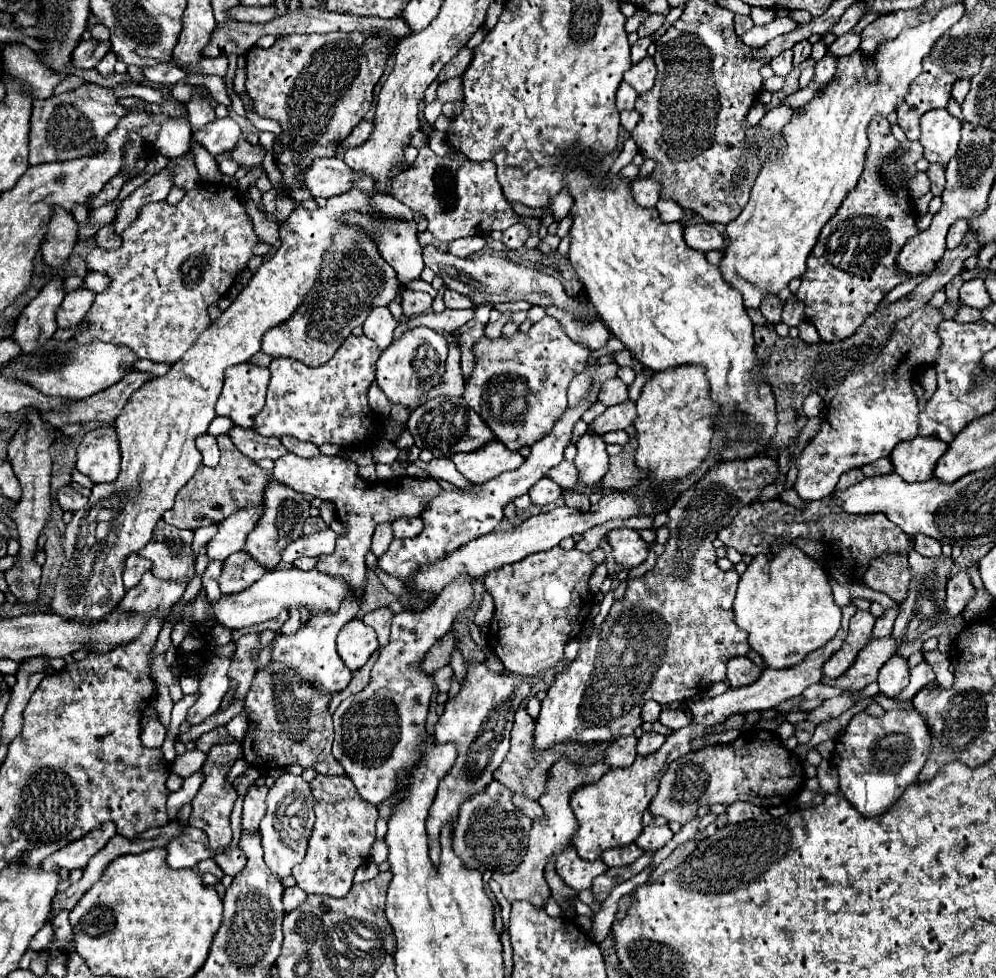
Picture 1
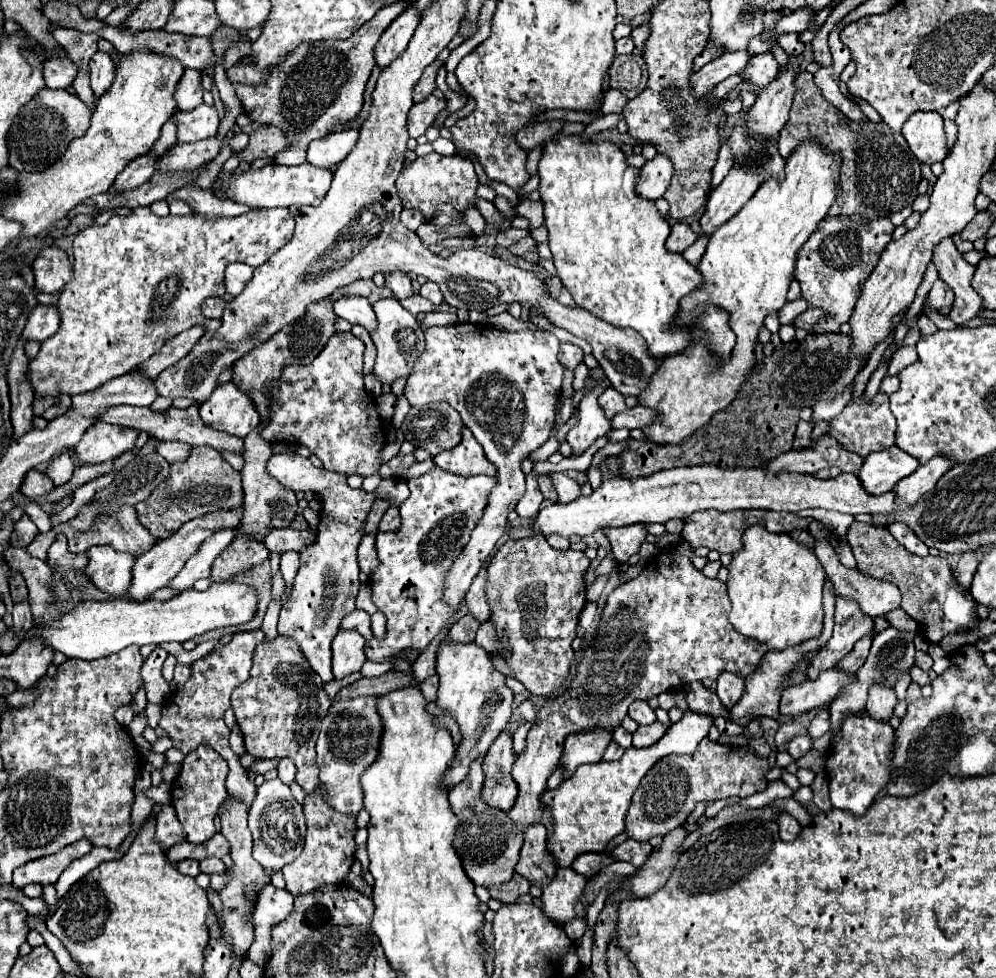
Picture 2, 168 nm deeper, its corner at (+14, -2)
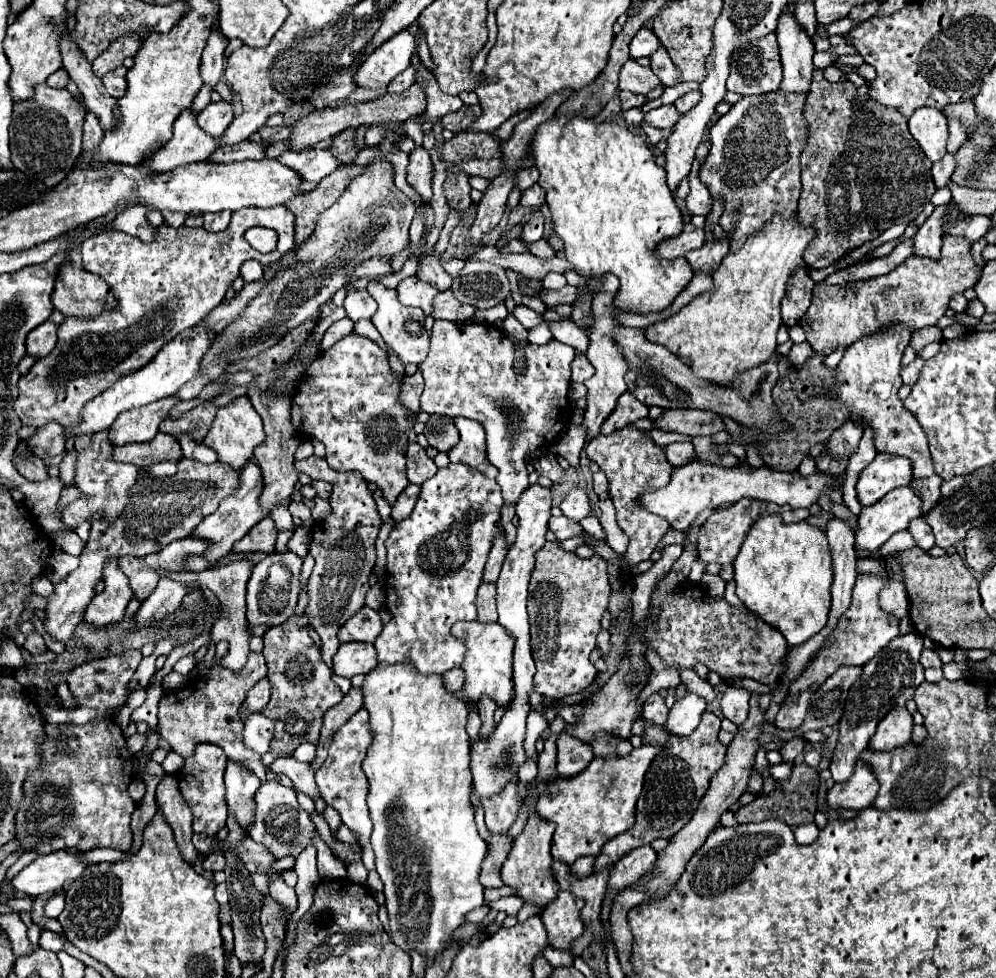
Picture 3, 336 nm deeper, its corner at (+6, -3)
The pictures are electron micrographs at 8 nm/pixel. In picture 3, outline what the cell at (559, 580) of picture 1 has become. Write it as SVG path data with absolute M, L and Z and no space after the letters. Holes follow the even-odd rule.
M547 542L545 548L537 552L527 602L531 652L537 666L535 692L561 700L585 690L593 682L597 670L589 662L589 654L595 648L609 596L611 584L607 562L601 556L579 558L575 552L561 550L559 542Z

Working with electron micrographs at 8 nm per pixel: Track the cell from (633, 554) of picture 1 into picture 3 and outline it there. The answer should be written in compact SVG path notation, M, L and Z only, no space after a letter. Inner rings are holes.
M629 424L609 436L593 438L585 446L585 452L589 460L595 462L605 472L609 480L609 494L617 510L618 526L621 526L621 530L631 538L631 544L625 552L627 564L639 564L643 560L649 560L651 552L657 548L661 538L667 534L669 522L661 516L653 516L651 512L645 512L645 508L637 508L637 496L641 496L645 488L661 488L669 484L673 466L665 458L665 448L657 446L643 430Z

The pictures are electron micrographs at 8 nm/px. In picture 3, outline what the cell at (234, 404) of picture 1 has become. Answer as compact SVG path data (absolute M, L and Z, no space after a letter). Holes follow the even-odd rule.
M239 396L231 404L219 408L219 412L203 440L205 446L209 446L217 452L217 462L229 464L237 472L245 466L245 462L253 456L255 446L259 446L261 442L263 442L263 422L247 396Z

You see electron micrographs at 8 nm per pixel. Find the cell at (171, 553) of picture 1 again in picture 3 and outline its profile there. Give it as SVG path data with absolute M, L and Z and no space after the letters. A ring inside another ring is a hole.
M95 432L93 436L79 436L75 438L75 448L79 450L79 460L77 460L77 476L75 484L77 488L85 494L79 498L75 504L69 504L63 510L63 522L71 528L75 528L83 520L93 520L93 514L105 516L107 522L113 522L125 508L125 502L129 500L127 488L139 478L139 468L133 464L117 464L111 460L111 444L105 432Z

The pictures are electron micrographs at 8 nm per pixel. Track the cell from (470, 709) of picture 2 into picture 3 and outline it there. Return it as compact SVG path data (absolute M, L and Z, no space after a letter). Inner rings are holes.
M471 620L471 622L457 622L453 626L453 634L465 642L467 646L467 656L461 664L461 668L465 670L465 686L463 686L463 694L469 698L469 702L477 702L483 694L491 696L497 706L507 706L513 700L513 668L511 668L511 658L513 658L513 646L515 640L509 632L505 632L505 628L501 628L501 624L491 622L479 622L479 620Z

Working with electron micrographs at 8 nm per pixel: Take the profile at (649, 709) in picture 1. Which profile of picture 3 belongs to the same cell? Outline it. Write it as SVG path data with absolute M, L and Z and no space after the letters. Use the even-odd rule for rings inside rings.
M651 694L643 704L643 718L655 724L665 724L669 714L669 708L665 706L665 700L661 694Z

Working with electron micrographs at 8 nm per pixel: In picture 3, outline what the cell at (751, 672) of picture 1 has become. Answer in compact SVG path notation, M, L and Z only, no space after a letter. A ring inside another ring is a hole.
M727 688L721 698L721 708L727 720L741 726L749 714L749 692L743 688Z

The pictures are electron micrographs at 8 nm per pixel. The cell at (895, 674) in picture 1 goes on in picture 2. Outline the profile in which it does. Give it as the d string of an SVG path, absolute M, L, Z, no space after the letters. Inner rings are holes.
M877 683L877 687L869 687L869 699L865 709L873 719L885 723L893 715L895 703L897 703L897 697L893 687L881 687L881 683Z

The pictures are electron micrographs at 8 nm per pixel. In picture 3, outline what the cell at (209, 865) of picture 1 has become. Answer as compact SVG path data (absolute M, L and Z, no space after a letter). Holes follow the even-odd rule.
M165 774L165 778L159 782L157 806L159 806L165 822L171 826L183 858L189 864L193 864L193 860L197 856L197 850L191 844L191 836L193 836L191 820L193 820L193 816L191 816L189 806L185 804L185 798L179 792L177 778L173 774Z

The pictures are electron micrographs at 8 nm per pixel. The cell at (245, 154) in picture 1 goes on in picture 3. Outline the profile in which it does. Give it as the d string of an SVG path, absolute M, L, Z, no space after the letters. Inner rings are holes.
M413 84L409 90L405 90L401 94L389 94L387 92L381 98L367 102L367 104L347 104L341 108L315 110L309 116L305 116L293 124L293 132L289 136L291 150L295 150L295 152L307 150L309 146L315 146L321 140L337 136L337 132L343 132L347 128L359 128L363 124L403 124L405 120L421 114L425 110L425 106L427 106L427 100L425 100L423 88L419 84Z

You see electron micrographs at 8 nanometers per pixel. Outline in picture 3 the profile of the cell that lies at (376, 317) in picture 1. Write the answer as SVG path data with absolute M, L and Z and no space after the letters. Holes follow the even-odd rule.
M349 290L345 298L345 312L353 322L371 318L377 312L377 302L369 296L367 290Z

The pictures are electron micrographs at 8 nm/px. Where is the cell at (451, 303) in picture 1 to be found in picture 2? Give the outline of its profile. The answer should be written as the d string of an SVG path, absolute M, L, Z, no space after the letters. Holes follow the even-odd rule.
M427 281L425 285L421 285L421 297L425 297L425 299L429 299L431 303L435 303L435 305L439 305L439 303L443 303L443 293L439 291L439 287L437 287L437 283L433 283L433 281Z

